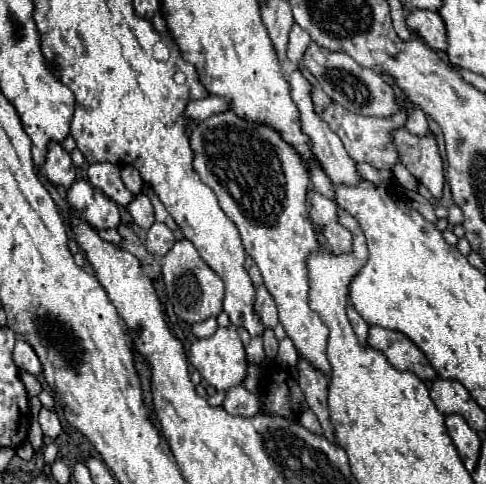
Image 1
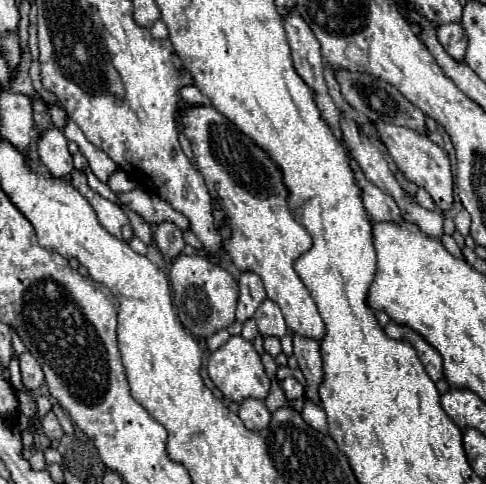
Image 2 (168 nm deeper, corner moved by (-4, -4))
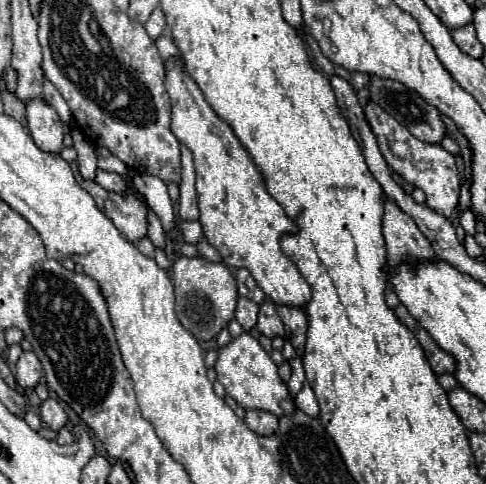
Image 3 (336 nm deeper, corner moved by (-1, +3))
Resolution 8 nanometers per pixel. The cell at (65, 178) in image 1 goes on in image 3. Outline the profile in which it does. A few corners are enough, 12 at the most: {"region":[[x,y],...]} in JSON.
{"region":[[41,97],[27,101],[27,127],[35,145],[63,149],[63,123]]}

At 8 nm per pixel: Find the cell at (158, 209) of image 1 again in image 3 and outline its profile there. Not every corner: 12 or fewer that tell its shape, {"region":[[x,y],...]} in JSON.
{"region":[[209,243],[197,245],[199,253],[213,263],[223,263],[217,249]]}

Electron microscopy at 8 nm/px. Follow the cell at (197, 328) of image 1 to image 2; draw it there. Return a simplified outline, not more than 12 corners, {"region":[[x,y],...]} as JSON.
{"region":[[218,330],[206,340],[208,348],[220,348],[228,338],[226,330]]}

